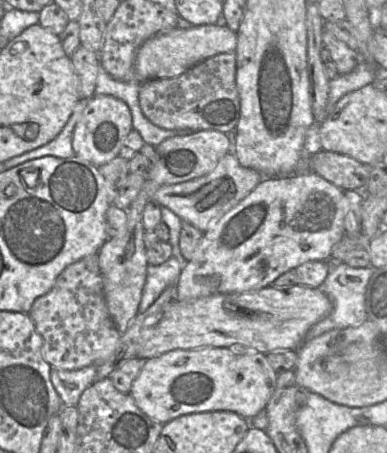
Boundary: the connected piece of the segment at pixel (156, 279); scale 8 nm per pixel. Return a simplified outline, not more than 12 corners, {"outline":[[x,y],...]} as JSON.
{"outline":[[183,260],[148,265],[138,308],[147,311],[167,287],[177,284]]}

